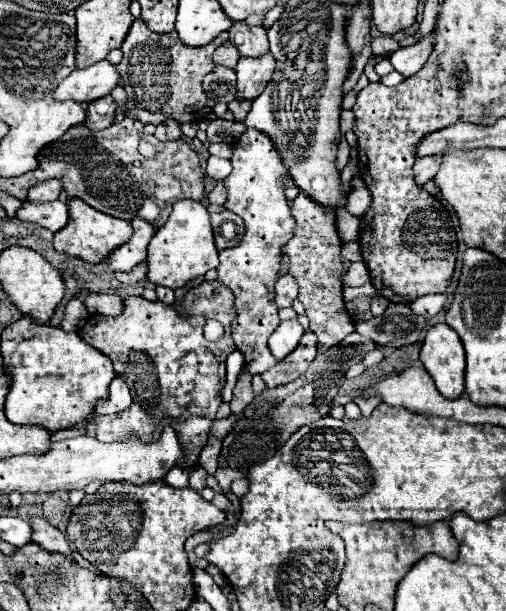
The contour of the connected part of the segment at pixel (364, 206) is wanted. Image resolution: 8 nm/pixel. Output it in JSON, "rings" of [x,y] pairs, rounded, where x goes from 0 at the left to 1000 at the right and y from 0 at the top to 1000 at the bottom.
{"rings":[[[706,308],[706,311],[694,311],[682,340],[686,340],[694,350],[702,350],[702,354],[717,354],[717,350],[729,344],[729,334],[733,334],[733,318],[729,318],[729,311],[725,311],[725,308]]]}

